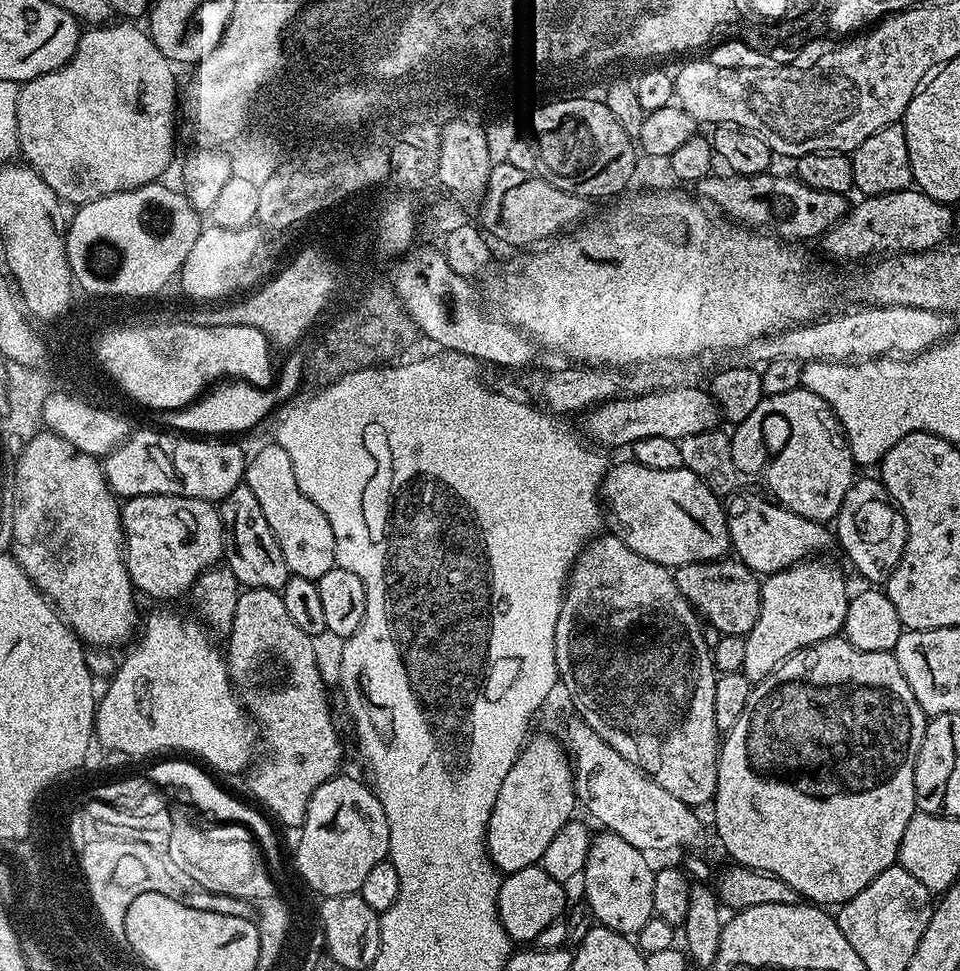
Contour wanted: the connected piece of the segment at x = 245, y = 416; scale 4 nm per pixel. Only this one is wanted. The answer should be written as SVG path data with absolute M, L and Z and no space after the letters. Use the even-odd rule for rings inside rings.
M298 350L289 353L284 362L284 374L266 388L258 388L244 381L223 381L213 385L194 403L182 409L167 411L163 416L165 427L195 436L231 436L246 432L258 425L266 416L271 417L282 405L289 403L306 374L306 358Z

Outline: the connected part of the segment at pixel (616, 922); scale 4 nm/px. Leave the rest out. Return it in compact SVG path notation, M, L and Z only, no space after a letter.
M600 830L593 835L582 873L583 899L590 906L593 917L603 927L615 932L635 934L652 919L654 868L653 865L648 865L648 860L645 853L630 846L626 838L618 838L618 834Z

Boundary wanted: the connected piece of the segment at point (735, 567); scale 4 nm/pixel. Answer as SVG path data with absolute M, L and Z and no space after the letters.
M738 558L728 559L708 560L704 564L683 564L680 568L675 569L676 585L692 608L705 621L708 619L707 623L711 627L717 628L721 636L745 637L754 626L754 622L758 622L761 581L758 579L757 573L751 572Z

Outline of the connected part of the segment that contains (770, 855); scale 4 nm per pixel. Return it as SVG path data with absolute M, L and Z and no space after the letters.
M840 634L798 650L790 658L786 658L786 662L779 664L765 680L753 687L746 702L746 710L742 710L742 718L734 722L719 745L716 762L718 782L710 809L716 815L716 832L720 835L721 846L733 856L731 859L735 863L756 872L774 874L774 878L782 878L786 886L794 886L801 898L817 906L839 906L854 898L854 894L858 894L858 890L866 890L866 886L870 886L870 882L874 882L874 878L878 878L882 870L897 863L902 834L906 834L910 818L918 811L914 766L918 750L922 746L925 723L926 714L918 706L892 652L863 652L850 646L850 642Z

